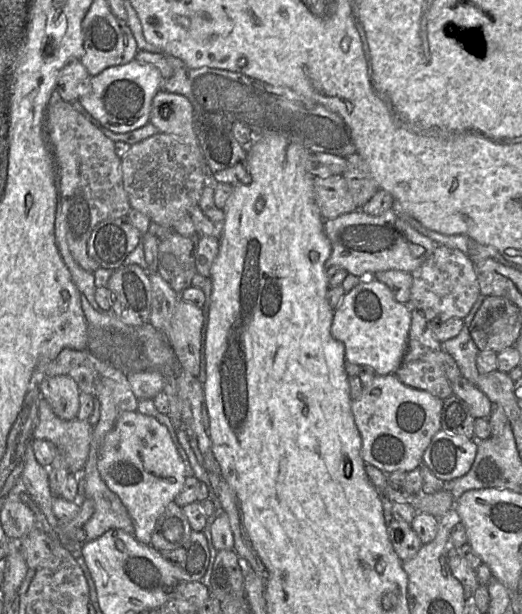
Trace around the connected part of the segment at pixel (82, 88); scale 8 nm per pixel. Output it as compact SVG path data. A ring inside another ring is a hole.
M73 60L60 70L55 89L65 102L76 102L89 93L89 76L81 61Z

